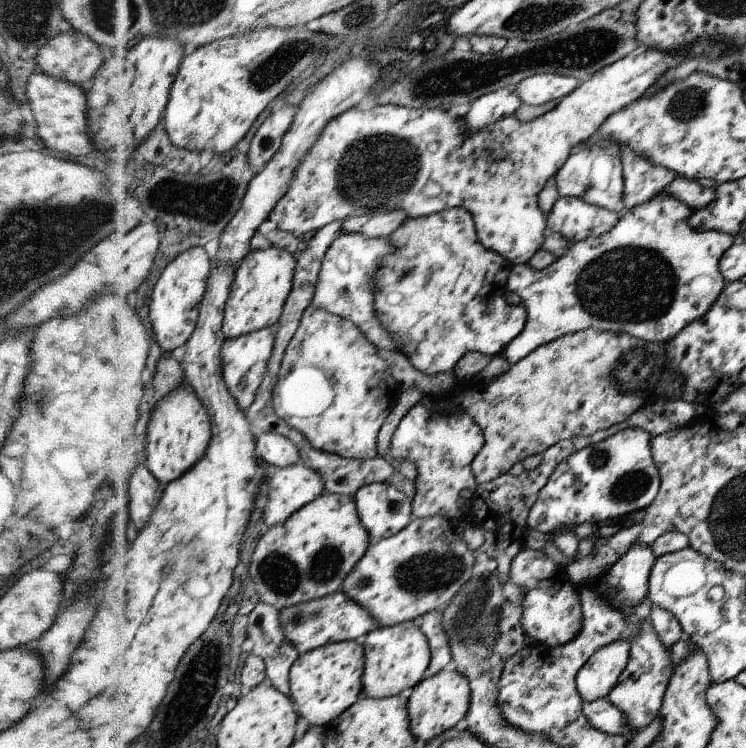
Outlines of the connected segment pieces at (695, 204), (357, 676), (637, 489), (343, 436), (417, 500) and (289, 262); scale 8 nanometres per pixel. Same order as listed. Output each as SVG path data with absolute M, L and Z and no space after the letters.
M677 176L664 191L687 203L694 210L706 208L715 199L714 187L702 187L697 181L691 181L680 176Z
M356 641L332 643L302 655L291 670L291 687L296 710L312 726L326 728L359 700L364 690L366 650Z
M625 428L614 435L591 444L588 449L572 453L566 460L556 466L550 475L549 482L537 493L536 502L527 516L528 528L552 534L556 528L575 526L588 523L598 526L608 519L621 519L625 516L645 509L654 502L659 491L659 470L653 461L651 453L651 438L653 436L642 428Z
M312 305L304 315L300 330L296 333L294 340L288 347L280 373L280 382L275 390L275 397L273 400L275 409L286 422L289 422L295 429L303 432L313 444L314 447L320 450L325 450L331 453L341 454L349 459L373 459L377 454L377 436L380 427L384 424L386 418L390 414L391 409L395 407L399 396L403 393L402 384L392 377L388 362L378 354L376 348L368 339L364 331L351 320L342 318L337 314L329 313L326 309L318 308Z
M428 396L406 413L392 435L388 457L384 458L395 464L408 460L416 465L418 475L414 482L415 495L411 499L410 522L434 515L448 521L459 518L468 506L466 500L476 492L478 483L470 466L485 442L483 429L471 415L454 415L443 409L437 411Z
M272 244L268 249L252 251L239 266L231 297L227 304L224 332L234 340L266 327L278 326L289 296L295 287L298 255Z

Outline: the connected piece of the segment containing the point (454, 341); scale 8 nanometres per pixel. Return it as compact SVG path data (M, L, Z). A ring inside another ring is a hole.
M453 208L439 213L428 215L427 217L417 217L415 219L406 218L403 225L396 229L390 236L395 242L397 251L391 254L388 262L380 270L378 274L378 294L376 294L376 314L378 314L384 327L391 332L394 339L400 340L403 346L403 354L406 355L410 362L420 372L427 375L435 375L443 373L444 371L453 371L454 366L460 358L467 352L478 351L488 356L496 356L502 354L503 350L523 332L527 324L527 310L526 307L520 303L519 305L511 305L506 303L505 294L509 292L507 287L507 278L511 274L514 265L503 255L497 252L488 250L485 246L480 246L479 238L476 238L476 231L474 230L474 216L471 211L465 208Z

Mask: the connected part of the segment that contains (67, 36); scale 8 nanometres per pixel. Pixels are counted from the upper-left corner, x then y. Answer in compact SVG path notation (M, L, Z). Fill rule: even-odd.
M71 30L68 33L58 32L56 36L53 36L38 52L36 60L42 72L67 83L88 86L102 66L106 55L106 51L91 38L81 32Z

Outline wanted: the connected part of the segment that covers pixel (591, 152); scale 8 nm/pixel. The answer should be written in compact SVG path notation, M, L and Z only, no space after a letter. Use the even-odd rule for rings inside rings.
M602 142L598 145L579 145L568 157L566 164L555 174L559 194L562 197L576 197L587 203L604 207L622 214L625 211L624 175L621 162L621 146L616 142Z

